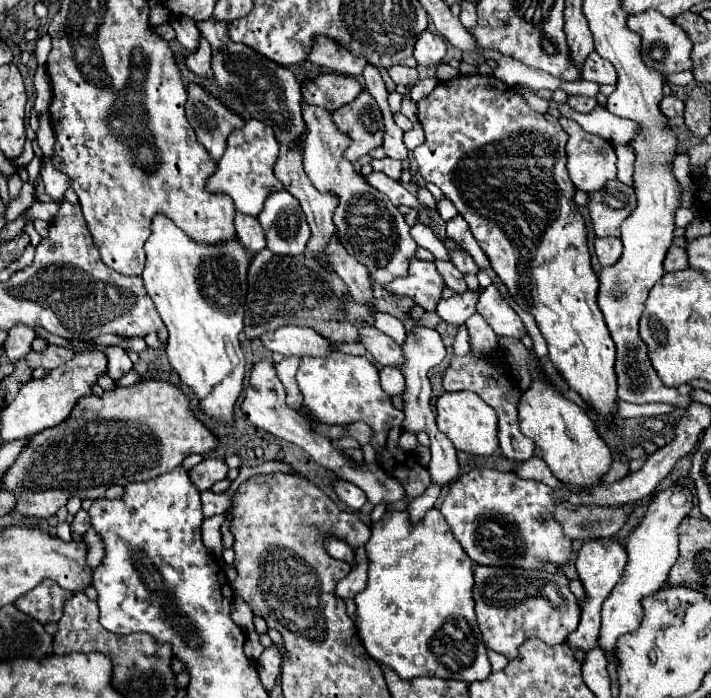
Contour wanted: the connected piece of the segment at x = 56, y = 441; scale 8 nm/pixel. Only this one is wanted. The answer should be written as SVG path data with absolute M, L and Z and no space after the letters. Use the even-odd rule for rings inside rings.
M141 380L129 388L117 386L103 398L81 398L63 424L33 436L29 448L5 472L1 488L13 490L17 512L47 518L57 514L69 496L103 498L111 484L155 478L177 468L187 456L207 454L217 446L219 438L197 420L181 388L167 380Z

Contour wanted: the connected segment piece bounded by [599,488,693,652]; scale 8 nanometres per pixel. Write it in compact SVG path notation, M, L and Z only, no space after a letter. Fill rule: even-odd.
M665 488L655 494L653 502L647 508L647 514L643 522L637 526L637 530L627 540L627 554L629 562L627 568L619 580L619 584L613 588L609 598L603 602L603 626L599 632L599 646L607 648L609 652L615 652L617 638L633 632L641 624L641 598L655 594L659 588L663 588L669 570L673 568L677 560L677 526L691 510L691 492L687 488ZM673 494L683 494L683 504L673 504Z

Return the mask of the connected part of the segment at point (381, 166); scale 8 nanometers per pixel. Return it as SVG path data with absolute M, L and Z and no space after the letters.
M393 158L373 160L371 166L373 166L375 172L383 172L383 174L387 174L393 180L399 180L399 176L401 176L401 162L399 160L393 160Z

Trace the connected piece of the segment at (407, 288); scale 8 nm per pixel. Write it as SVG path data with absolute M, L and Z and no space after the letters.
M419 258L409 260L409 272L403 278L393 278L393 282L385 284L385 290L397 296L409 296L413 298L419 306L423 306L427 312L435 312L439 300L441 300L441 290L445 282L441 274L437 272L433 262L425 262Z

